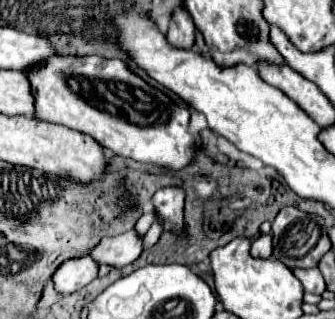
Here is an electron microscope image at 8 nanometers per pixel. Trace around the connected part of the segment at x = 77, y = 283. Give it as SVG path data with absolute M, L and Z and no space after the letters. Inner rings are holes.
M75 258L71 262L63 262L53 276L55 290L61 294L71 294L89 282L93 282L99 274L99 264L93 258Z

